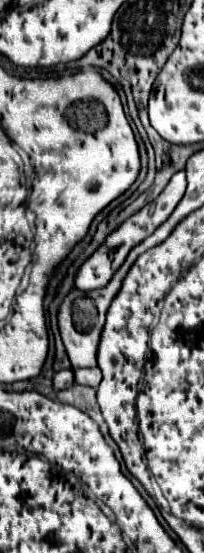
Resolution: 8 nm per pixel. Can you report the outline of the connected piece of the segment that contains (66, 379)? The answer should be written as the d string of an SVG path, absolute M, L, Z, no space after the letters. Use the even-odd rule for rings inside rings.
M60 370L54 374L54 388L56 390L64 390L64 388L70 388L74 384L74 374L72 370Z

